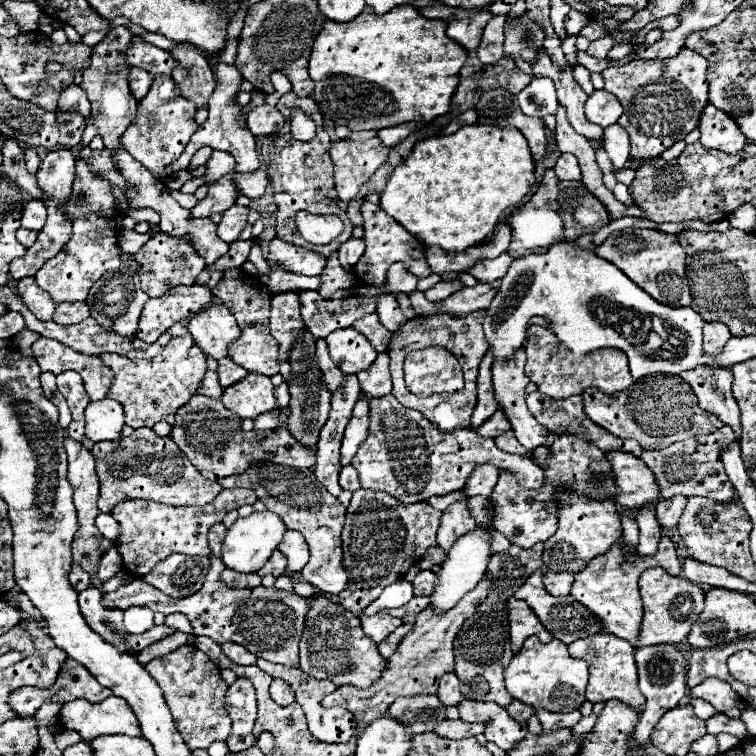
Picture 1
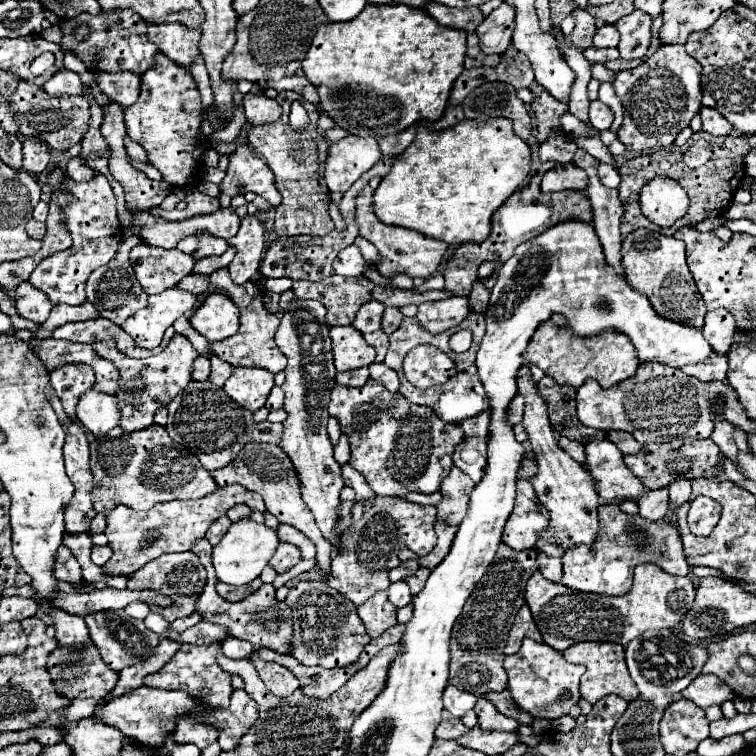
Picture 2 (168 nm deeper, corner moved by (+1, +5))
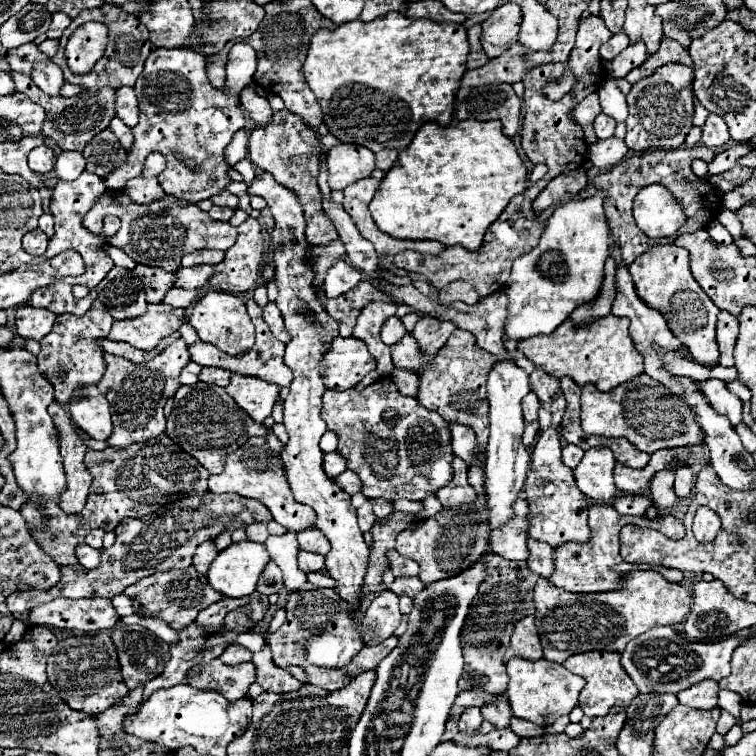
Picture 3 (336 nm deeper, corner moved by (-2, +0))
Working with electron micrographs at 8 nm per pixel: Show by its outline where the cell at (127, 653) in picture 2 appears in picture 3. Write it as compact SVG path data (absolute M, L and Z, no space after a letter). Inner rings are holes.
M119 621L111 633L119 655L119 667L125 685L131 689L135 683L145 683L161 675L163 663L169 659L169 645L157 639L141 625L125 625Z

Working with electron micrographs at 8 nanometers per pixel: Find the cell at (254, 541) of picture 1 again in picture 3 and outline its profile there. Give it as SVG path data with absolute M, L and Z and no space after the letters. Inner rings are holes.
M237 541L219 551L207 571L211 587L227 597L247 597L271 561L269 551L257 541Z

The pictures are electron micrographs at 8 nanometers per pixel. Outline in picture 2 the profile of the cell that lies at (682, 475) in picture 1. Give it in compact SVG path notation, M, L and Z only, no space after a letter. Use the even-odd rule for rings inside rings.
M676 438L668 442L654 442L654 444L644 444L638 454L624 456L626 466L644 482L646 488L656 490L668 486L674 478L686 478L686 480L696 480L696 478L716 478L722 474L722 454L718 446L706 438L706 440L688 440L688 438Z

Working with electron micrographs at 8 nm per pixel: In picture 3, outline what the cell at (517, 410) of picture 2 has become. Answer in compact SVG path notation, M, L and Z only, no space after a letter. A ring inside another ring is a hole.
M529 393L525 399L523 399L523 417L525 417L525 423L533 423L537 419L537 409L539 409L539 399L535 393Z

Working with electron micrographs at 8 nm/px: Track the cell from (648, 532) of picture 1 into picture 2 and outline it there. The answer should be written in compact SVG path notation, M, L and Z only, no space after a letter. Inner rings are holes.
M668 488L648 490L640 500L640 516L646 520L660 520L668 512Z

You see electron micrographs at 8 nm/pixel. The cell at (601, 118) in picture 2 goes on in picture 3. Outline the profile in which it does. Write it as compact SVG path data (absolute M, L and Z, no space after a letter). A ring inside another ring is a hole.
M599 113L597 117L595 117L595 133L597 133L597 137L599 139L609 139L609 137L613 137L613 131L615 131L615 121L609 117L609 115L605 115L605 113Z

